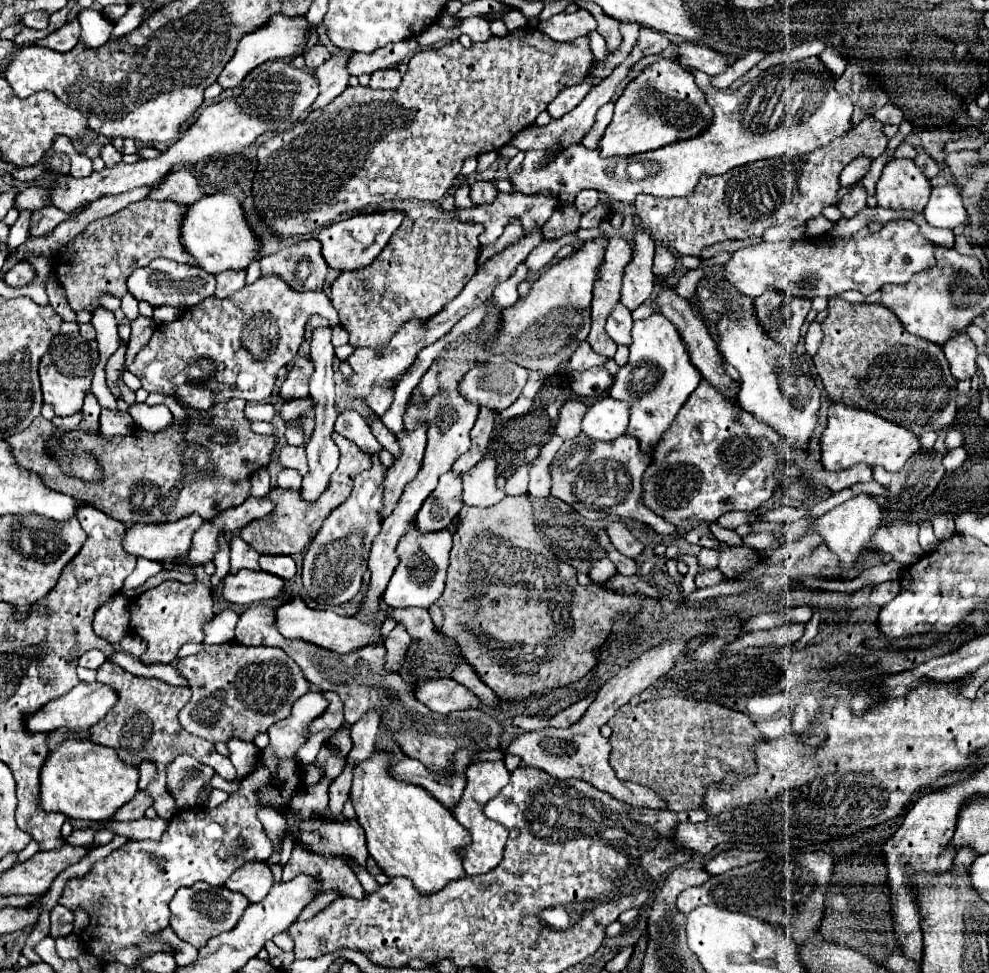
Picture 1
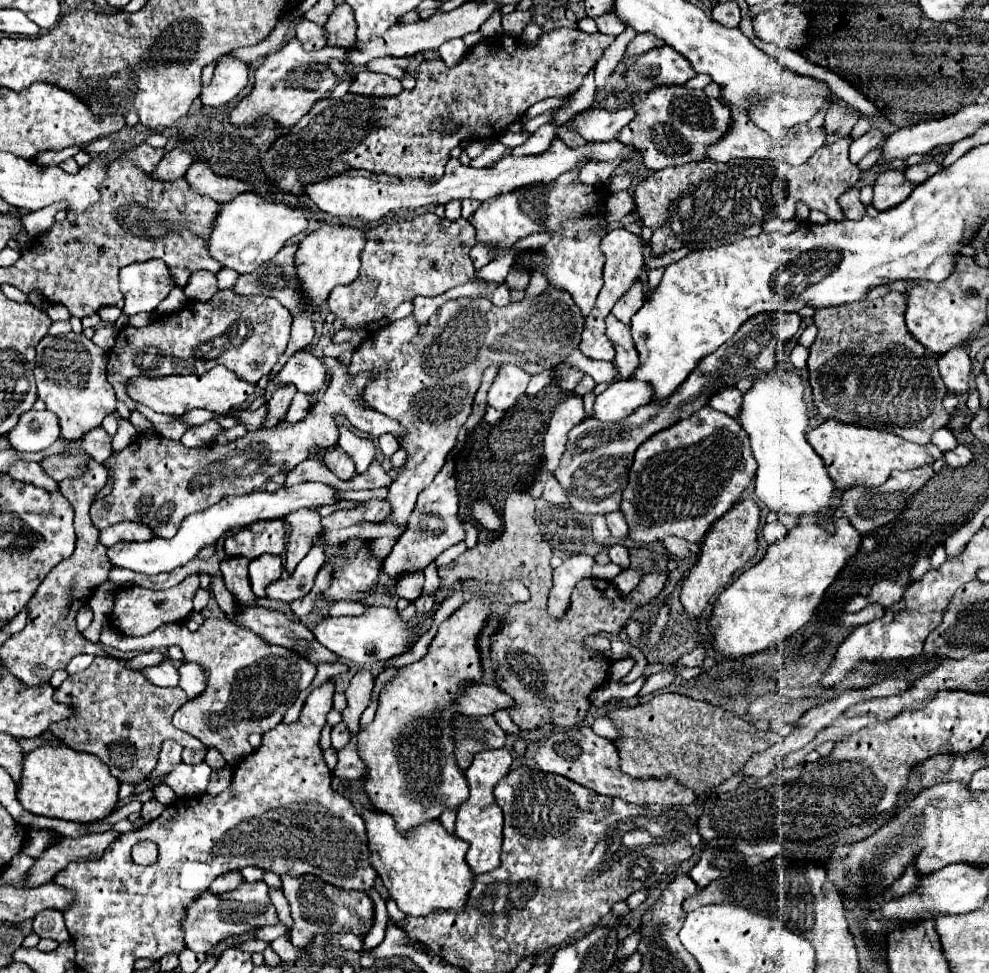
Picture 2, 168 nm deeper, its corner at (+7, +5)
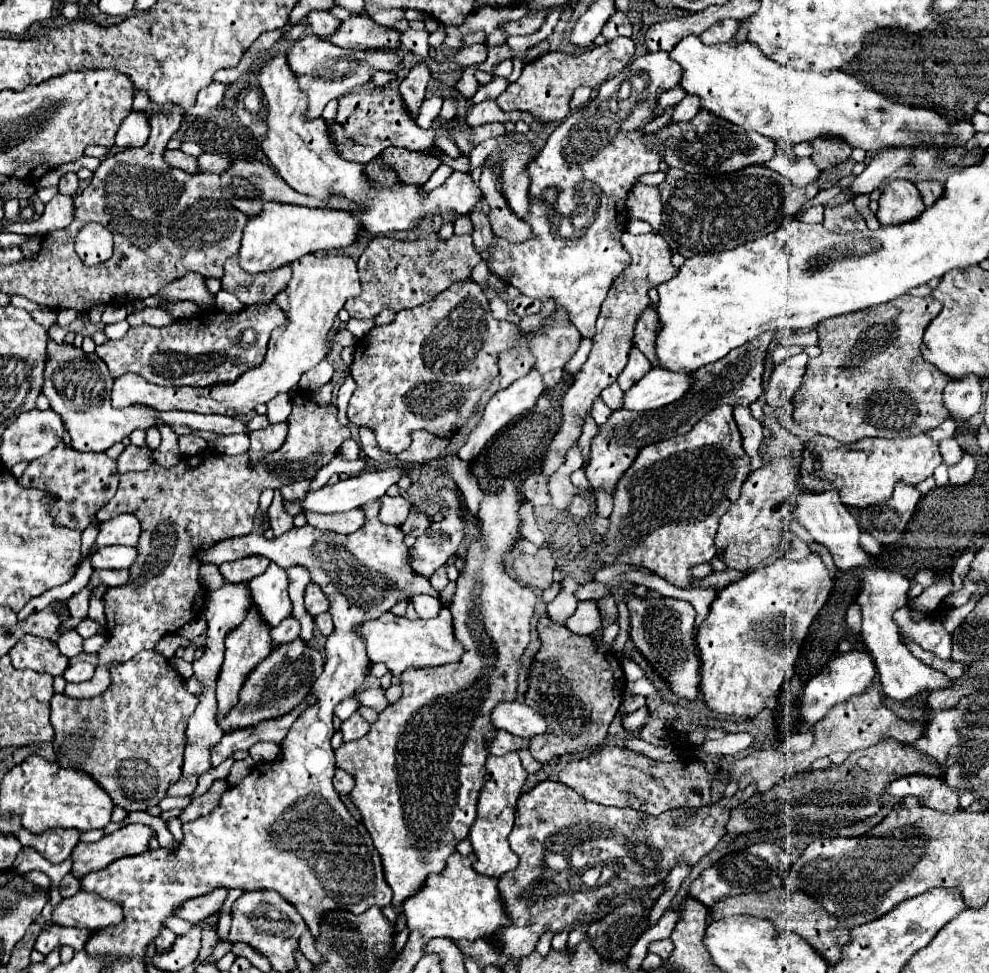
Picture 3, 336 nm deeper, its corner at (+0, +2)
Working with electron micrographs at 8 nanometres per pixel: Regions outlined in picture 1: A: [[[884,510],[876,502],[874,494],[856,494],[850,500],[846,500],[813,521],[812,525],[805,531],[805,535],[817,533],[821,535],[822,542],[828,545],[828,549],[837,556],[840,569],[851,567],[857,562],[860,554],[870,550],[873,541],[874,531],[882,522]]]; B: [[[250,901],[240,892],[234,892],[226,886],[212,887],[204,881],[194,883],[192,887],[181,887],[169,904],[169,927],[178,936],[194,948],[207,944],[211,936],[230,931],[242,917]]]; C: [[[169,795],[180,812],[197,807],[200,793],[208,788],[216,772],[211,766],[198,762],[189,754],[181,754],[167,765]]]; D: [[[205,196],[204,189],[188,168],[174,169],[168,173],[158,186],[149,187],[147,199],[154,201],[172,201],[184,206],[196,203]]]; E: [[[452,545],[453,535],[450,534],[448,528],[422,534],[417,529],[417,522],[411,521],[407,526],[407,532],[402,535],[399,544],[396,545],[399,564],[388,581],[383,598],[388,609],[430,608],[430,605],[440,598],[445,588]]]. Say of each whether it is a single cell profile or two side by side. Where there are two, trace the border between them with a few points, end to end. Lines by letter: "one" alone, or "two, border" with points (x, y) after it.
A: one
B: one
C: one
D: one
E: one

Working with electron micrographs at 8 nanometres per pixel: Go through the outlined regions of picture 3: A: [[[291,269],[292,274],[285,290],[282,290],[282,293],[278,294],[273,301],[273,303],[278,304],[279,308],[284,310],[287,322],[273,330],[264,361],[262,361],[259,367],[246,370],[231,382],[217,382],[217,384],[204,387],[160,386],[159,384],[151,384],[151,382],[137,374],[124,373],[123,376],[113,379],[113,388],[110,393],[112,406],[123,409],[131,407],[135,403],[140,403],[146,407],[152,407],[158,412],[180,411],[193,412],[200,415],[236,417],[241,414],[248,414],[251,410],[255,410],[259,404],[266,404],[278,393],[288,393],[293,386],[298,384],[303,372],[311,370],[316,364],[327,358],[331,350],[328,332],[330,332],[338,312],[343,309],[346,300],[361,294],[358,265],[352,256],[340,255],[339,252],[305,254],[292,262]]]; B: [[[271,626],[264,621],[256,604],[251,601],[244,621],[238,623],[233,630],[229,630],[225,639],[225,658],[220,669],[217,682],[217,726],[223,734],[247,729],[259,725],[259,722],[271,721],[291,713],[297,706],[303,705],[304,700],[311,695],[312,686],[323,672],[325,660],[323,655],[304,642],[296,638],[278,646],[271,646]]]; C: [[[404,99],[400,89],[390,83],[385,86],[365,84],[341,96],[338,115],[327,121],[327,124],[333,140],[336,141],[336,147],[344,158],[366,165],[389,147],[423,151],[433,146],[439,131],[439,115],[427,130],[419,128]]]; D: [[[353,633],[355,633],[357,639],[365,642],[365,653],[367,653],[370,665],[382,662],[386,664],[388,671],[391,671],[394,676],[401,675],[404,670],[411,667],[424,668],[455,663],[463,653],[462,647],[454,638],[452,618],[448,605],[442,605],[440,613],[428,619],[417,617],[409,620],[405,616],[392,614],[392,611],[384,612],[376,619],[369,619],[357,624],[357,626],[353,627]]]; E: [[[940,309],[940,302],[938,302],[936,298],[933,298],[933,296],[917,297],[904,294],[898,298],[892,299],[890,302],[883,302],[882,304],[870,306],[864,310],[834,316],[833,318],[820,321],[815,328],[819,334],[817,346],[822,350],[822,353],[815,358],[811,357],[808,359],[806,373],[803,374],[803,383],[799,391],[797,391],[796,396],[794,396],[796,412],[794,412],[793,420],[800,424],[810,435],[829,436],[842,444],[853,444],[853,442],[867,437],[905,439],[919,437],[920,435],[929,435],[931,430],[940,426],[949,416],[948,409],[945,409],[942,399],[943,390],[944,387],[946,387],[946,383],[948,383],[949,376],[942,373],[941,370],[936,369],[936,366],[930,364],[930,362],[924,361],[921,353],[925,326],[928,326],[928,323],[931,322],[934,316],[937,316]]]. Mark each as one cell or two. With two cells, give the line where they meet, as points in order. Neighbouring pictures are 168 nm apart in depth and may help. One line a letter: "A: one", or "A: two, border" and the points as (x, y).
A: one
B: two, border (273, 647), (244, 677), (236, 696), (236, 703), (217, 719)
C: one
D: one
E: one

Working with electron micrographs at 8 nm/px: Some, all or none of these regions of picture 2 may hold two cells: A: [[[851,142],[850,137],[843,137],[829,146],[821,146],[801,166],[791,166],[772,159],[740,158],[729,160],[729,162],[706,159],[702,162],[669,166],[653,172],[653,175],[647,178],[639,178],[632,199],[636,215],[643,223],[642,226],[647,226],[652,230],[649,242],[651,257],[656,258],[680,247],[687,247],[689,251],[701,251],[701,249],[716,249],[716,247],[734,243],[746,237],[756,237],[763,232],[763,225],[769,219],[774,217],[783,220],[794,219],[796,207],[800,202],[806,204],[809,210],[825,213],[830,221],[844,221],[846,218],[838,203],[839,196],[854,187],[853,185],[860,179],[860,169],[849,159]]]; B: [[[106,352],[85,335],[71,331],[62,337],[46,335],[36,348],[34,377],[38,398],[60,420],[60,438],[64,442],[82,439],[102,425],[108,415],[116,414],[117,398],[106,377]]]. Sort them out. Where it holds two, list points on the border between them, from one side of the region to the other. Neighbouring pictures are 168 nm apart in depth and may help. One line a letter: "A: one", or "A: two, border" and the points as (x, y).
A: one
B: one

